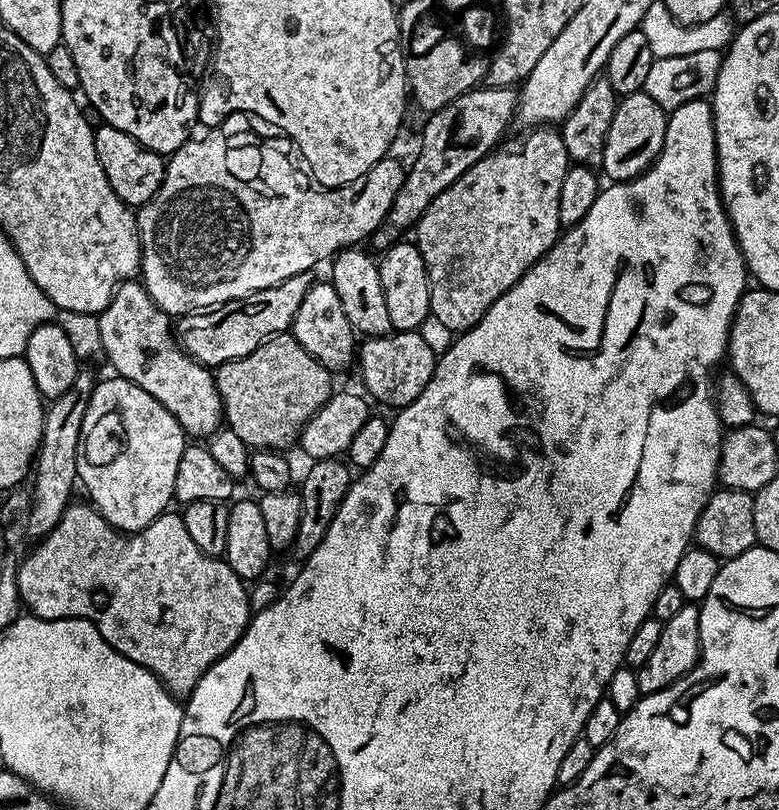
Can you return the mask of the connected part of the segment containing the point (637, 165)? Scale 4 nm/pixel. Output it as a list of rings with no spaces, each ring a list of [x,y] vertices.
[[[643,90],[619,97],[614,110],[614,122],[610,122],[610,134],[606,134],[604,147],[602,171],[609,176],[609,181],[634,180],[660,157],[668,118],[669,113]]]

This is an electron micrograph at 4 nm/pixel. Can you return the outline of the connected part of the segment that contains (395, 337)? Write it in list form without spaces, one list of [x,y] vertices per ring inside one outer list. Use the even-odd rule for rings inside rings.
[[[393,331],[387,336],[365,339],[358,348],[360,380],[365,388],[363,391],[373,401],[376,399],[389,404],[392,410],[405,408],[410,402],[414,402],[414,398],[418,398],[418,394],[422,394],[422,390],[426,390],[426,382],[430,382],[434,374],[437,359],[438,356],[426,346],[426,341],[419,331]]]

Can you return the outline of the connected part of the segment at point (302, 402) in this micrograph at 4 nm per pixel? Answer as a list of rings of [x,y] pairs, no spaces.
[[[291,334],[272,336],[250,354],[219,365],[214,375],[227,427],[252,450],[285,450],[291,444],[293,447],[306,421],[334,391],[333,373],[323,368]]]

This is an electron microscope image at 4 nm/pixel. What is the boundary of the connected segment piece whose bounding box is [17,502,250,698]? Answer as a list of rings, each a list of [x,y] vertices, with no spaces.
[[[69,503],[61,520],[50,530],[48,536],[41,539],[35,545],[37,548],[32,553],[29,551],[20,561],[20,568],[17,570],[17,589],[20,592],[23,607],[31,615],[37,616],[39,620],[92,621],[93,626],[102,634],[102,638],[106,638],[106,642],[110,642],[110,646],[114,646],[114,650],[118,650],[118,654],[138,662],[143,668],[153,672],[164,684],[166,691],[177,698],[191,696],[198,681],[206,674],[206,670],[210,670],[210,666],[214,666],[214,662],[221,660],[238,643],[248,628],[250,611],[248,612],[248,592],[244,589],[247,588],[245,581],[241,580],[238,574],[234,574],[234,570],[230,570],[227,560],[198,550],[194,538],[190,538],[190,533],[186,530],[183,515],[176,513],[175,516],[175,511],[165,512],[157,520],[150,522],[150,526],[146,526],[141,532],[133,532],[127,536],[108,525],[106,518],[102,518],[91,503],[83,503]]]

